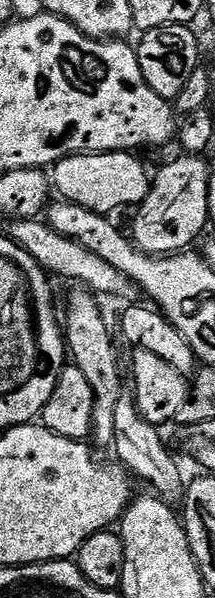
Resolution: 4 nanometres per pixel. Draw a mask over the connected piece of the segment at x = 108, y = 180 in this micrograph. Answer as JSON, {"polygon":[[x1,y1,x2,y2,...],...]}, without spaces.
{"polygon":[[90,152,68,156,51,169,50,180,65,201,86,206,86,210,112,214,115,208,128,208,131,204,139,206,147,198,150,172,148,176,143,162,136,156,139,155,132,152]]}

